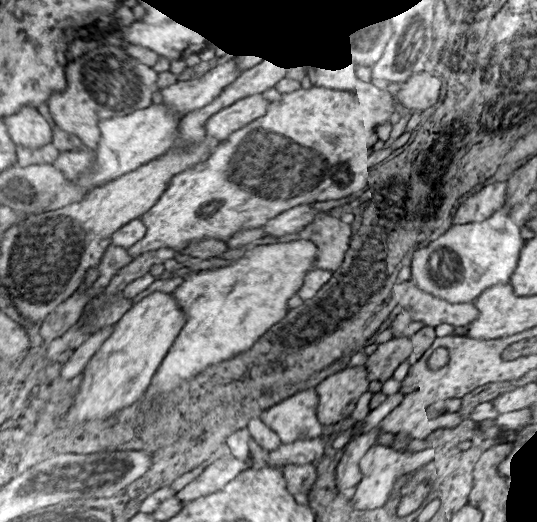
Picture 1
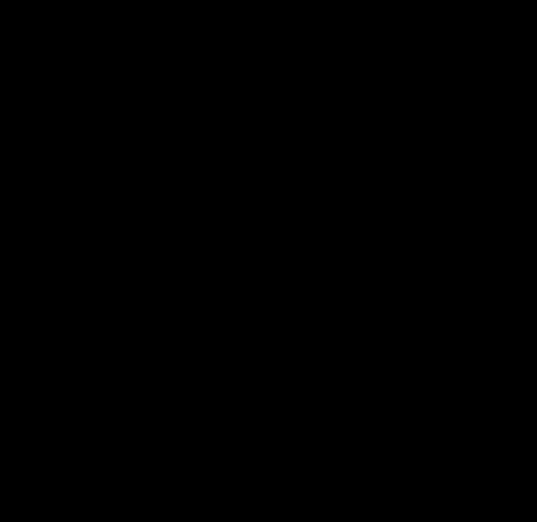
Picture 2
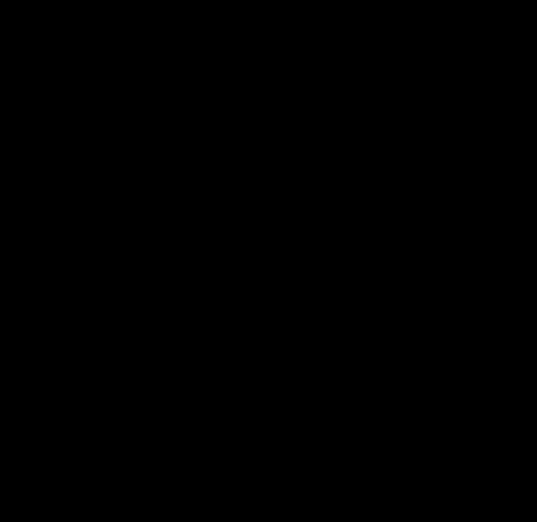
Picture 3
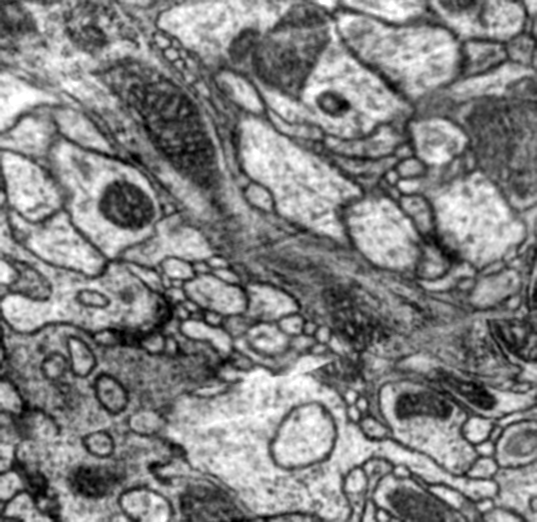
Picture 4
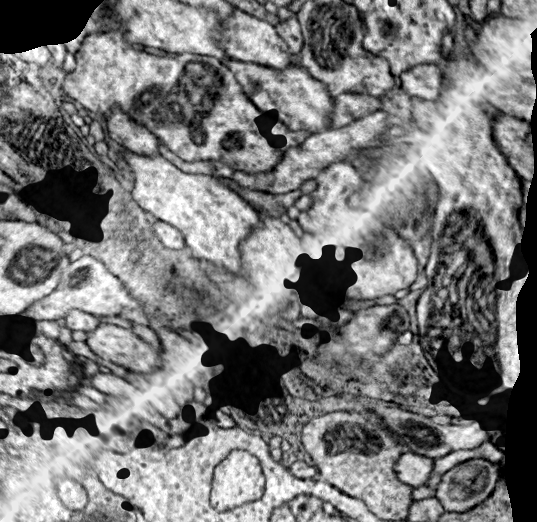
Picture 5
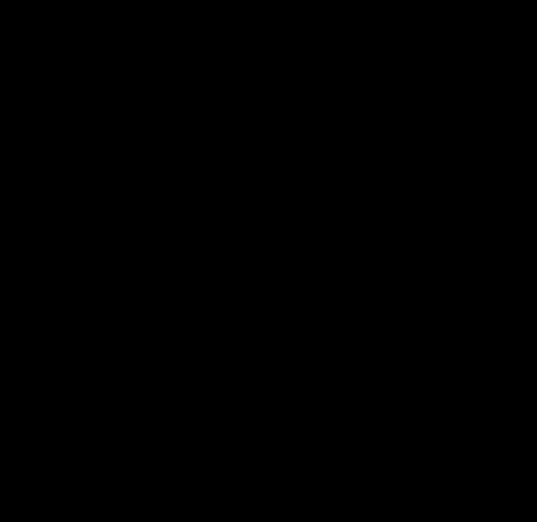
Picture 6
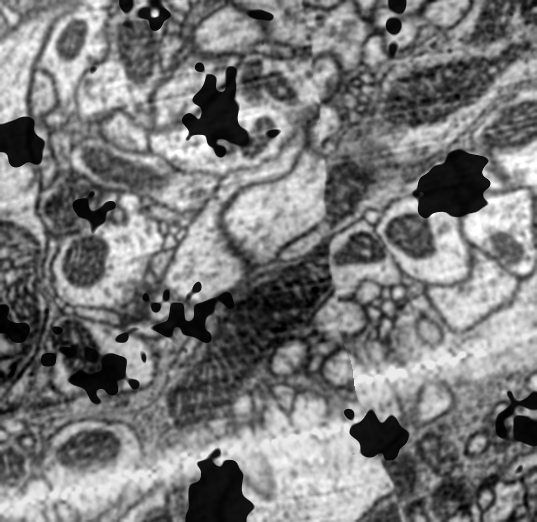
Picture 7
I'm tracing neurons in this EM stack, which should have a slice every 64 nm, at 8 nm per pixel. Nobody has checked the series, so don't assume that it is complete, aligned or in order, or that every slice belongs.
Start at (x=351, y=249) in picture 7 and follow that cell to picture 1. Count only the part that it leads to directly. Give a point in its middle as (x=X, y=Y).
(x=426, y=309)

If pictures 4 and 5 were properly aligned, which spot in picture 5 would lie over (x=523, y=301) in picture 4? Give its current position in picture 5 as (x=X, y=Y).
(x=413, y=335)

